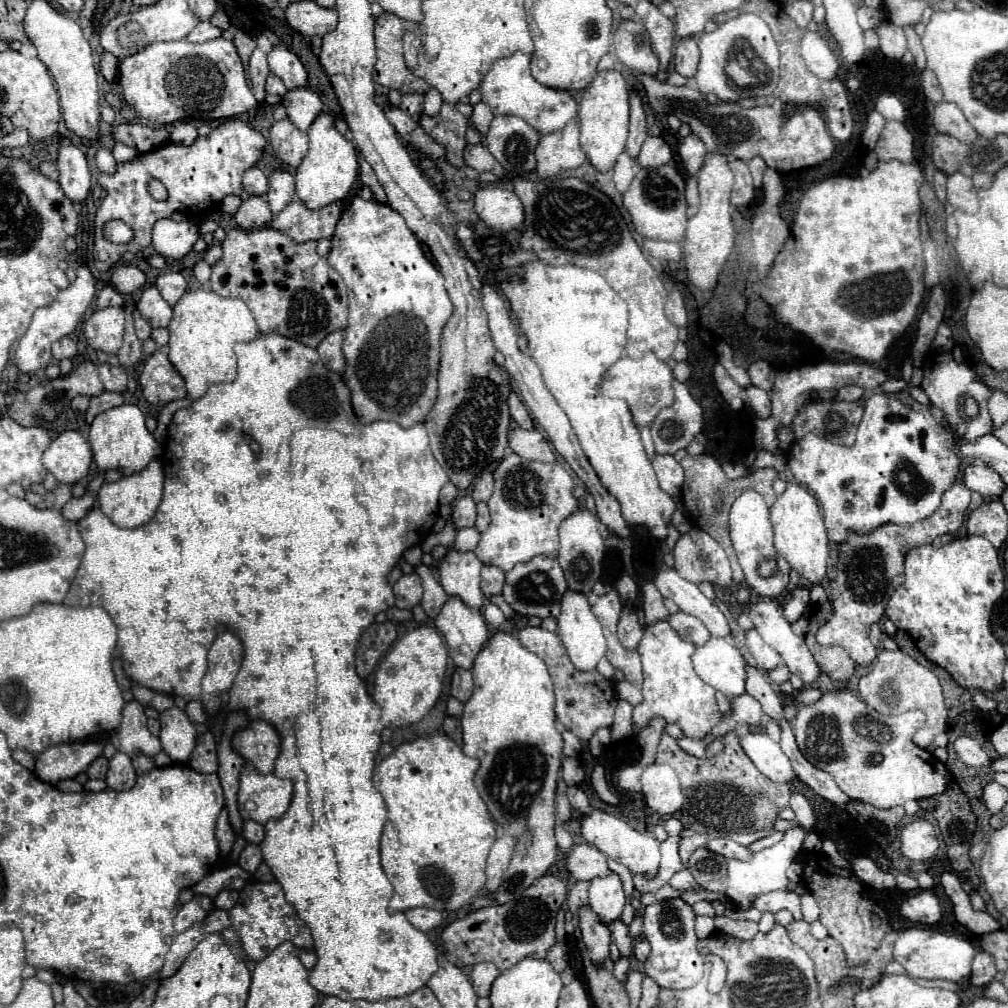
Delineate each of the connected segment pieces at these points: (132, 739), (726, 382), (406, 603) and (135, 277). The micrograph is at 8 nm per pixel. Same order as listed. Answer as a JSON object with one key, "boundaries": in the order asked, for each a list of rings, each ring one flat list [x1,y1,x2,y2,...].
{"boundaries":[[[137,700,125,704,123,720,115,736,117,736,119,752,129,754,131,758,137,754,145,754,153,758,155,754,161,752,161,742,157,736,153,736,147,730,147,716]],[[715,364,713,376,715,376,715,384,717,384,721,396,725,398,725,402,733,410,741,410,743,408,743,400,741,400,741,394,739,394,739,386,731,380,731,376,727,374,727,370,721,364]],[[415,572,401,576,393,584,393,594,395,594,395,606,397,608,413,608,415,604,421,602,421,594,423,594,421,578]],[[119,266,113,270,109,286,121,294,133,294,147,284,147,276,137,266]]]}

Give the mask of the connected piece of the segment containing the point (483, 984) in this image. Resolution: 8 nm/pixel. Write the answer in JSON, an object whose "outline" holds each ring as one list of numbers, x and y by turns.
{"outline":[[491,962,475,964,471,970,471,980,473,980,473,988,475,988,477,996,489,996,491,984,497,976,499,976,499,968,495,964,491,964]]}

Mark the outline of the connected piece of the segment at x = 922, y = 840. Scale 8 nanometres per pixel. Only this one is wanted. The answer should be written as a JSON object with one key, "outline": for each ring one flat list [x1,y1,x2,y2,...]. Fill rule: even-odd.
{"outline":[[915,818,901,830,901,854,913,862,925,862,937,856,939,838,927,818]]}

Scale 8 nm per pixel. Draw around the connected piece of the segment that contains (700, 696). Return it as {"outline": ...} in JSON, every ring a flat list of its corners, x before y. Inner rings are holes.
{"outline":[[657,622,645,628,645,636,641,646,637,648,641,662,643,662,643,702,633,710,633,730,637,732,645,726,651,718,661,716,667,722,675,722,685,736,701,738,705,736,711,726,721,720,721,712,715,702,715,690,705,684,693,670,691,654,695,646,683,642,669,626,669,622]]}

